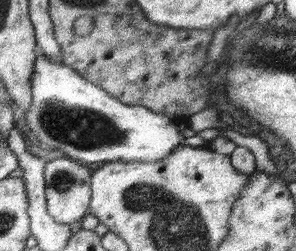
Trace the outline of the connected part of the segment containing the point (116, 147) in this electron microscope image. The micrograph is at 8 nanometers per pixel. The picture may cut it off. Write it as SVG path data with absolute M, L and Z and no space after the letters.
M43 54L36 58L33 70L31 106L25 117L42 146L91 164L117 160L159 162L183 145L185 123L175 122L167 113L125 104L82 78L67 64L53 62Z

